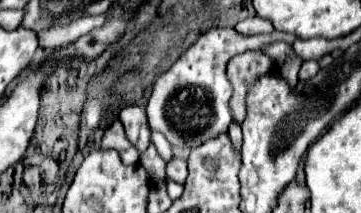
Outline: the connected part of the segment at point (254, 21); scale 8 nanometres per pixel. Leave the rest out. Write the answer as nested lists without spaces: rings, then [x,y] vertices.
[[[258,16],[249,17],[243,21],[240,21],[235,29],[237,32],[243,35],[255,35],[262,33],[262,21]]]

